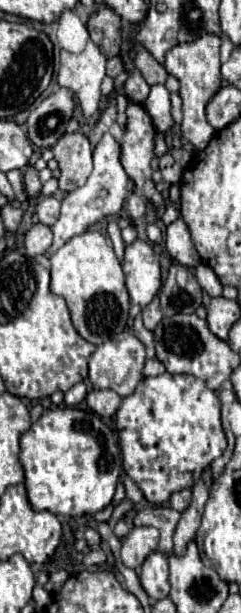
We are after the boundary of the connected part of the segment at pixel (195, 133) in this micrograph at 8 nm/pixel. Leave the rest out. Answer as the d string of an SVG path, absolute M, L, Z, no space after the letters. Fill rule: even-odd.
M204 35L204 37L198 37L192 43L182 43L182 45L176 45L174 49L170 49L168 55L166 55L166 63L164 63L166 71L180 81L182 115L184 115L180 129L182 129L182 137L186 141L190 141L196 151L206 149L206 145L210 143L210 139L214 135L214 129L206 121L204 109L206 109L206 103L210 101L210 97L220 89L220 83L222 83L220 45L222 45L220 37Z

